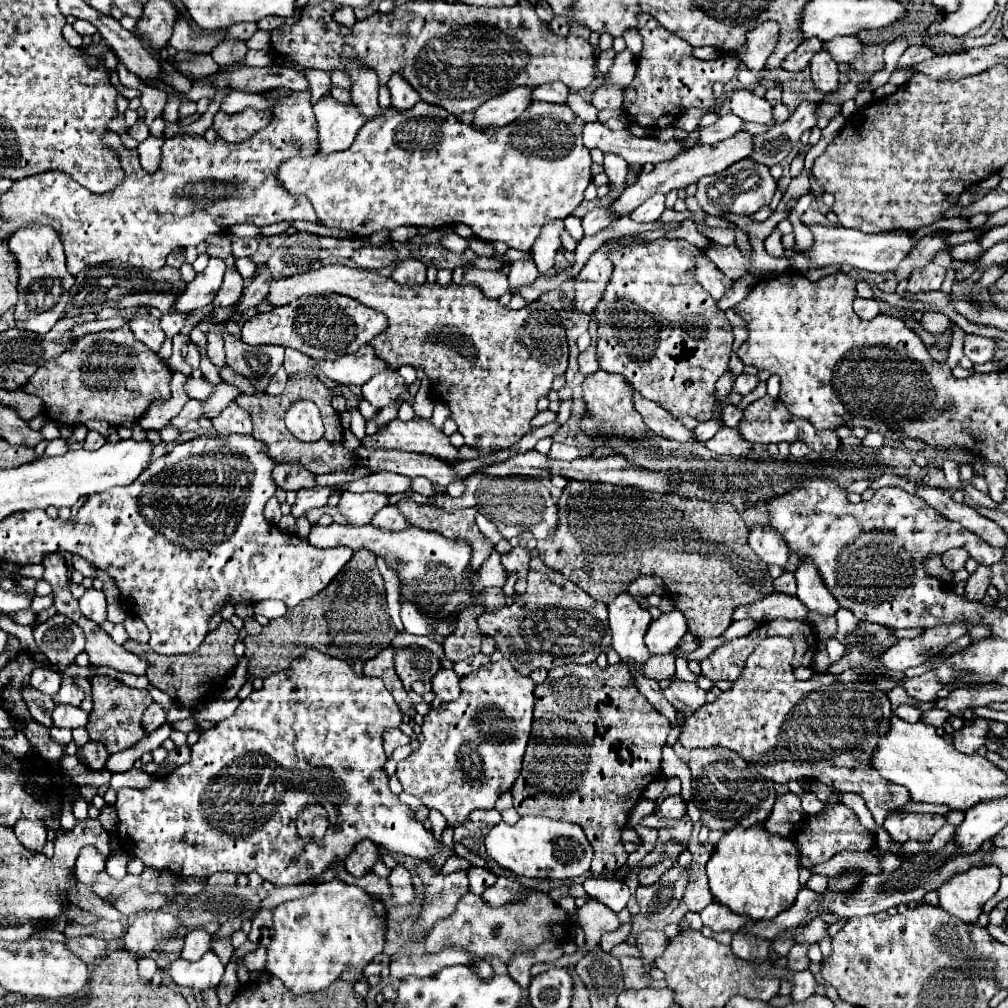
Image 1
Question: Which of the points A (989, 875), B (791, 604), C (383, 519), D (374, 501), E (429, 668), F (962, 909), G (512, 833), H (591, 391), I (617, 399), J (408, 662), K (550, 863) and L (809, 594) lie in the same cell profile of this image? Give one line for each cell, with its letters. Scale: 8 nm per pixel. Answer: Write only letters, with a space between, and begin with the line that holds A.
A F
B
C
D
E J
G K
H I
L

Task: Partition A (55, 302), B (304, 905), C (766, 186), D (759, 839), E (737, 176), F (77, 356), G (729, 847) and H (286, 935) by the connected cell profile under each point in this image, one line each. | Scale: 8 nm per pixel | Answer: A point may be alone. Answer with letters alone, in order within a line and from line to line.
A
B H
C E
D G
F

